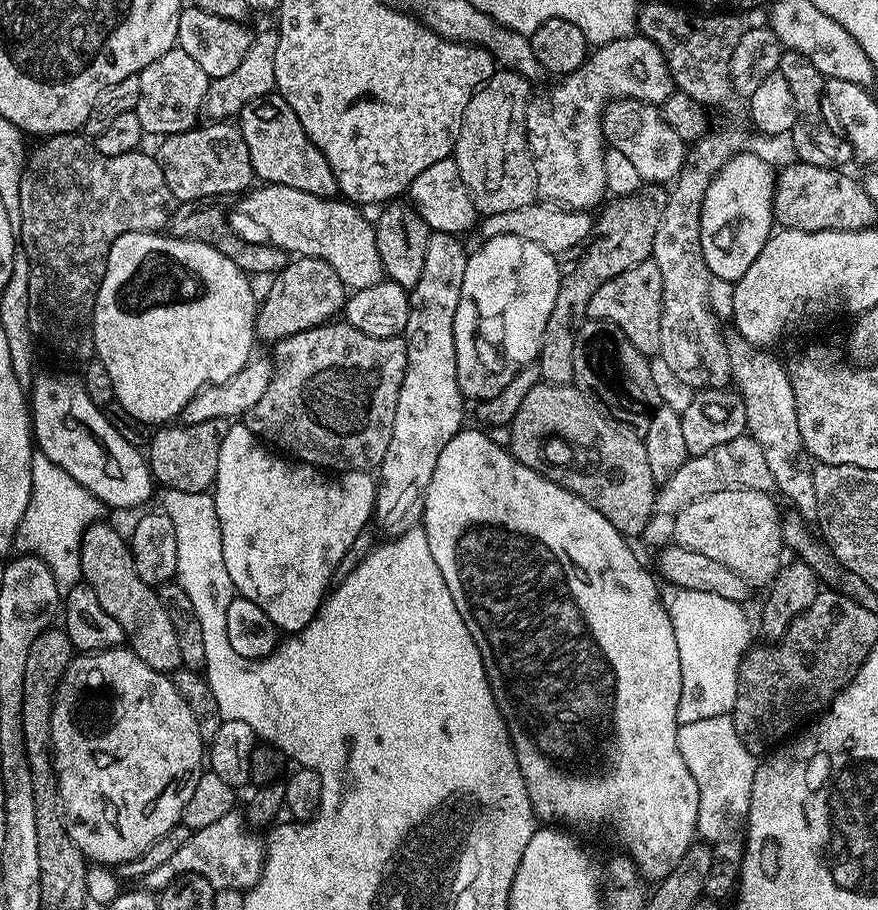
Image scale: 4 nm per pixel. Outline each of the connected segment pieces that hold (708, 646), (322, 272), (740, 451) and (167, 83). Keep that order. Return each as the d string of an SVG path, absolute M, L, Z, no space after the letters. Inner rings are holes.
M680 590L671 597L675 605L675 641L679 664L679 700L677 702L677 725L689 724L702 718L727 716L732 711L732 702L740 685L740 666L749 651L748 643L754 640L754 628L748 625L748 616L741 605L721 598L706 590Z
M301 256L289 261L289 264L278 272L268 288L268 292L259 303L255 330L257 339L262 342L282 342L299 332L306 332L310 328L315 328L320 323L327 321L329 318L341 311L342 305L346 299L346 289L344 283L334 274L332 267L324 260Z
M745 434L726 442L722 446L714 446L714 450L706 450L704 454L689 456L684 464L673 470L659 485L655 493L654 508L657 513L675 517L690 502L698 502L698 498L706 498L706 494L718 494L718 490L731 488L758 488L768 490L773 487L770 470L763 458L762 446L753 436Z
M178 46L170 49L162 58L150 62L139 74L138 82L138 102L135 111L138 114L138 122L142 122L142 130L149 137L167 138L175 136L178 132L187 132L192 120L201 109L204 96L207 93L210 78ZM192 120L192 121L191 121Z

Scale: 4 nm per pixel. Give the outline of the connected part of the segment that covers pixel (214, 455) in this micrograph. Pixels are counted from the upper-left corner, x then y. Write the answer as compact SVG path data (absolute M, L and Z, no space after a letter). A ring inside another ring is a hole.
M224 420L197 422L193 425L176 422L171 426L157 427L151 433L151 441L146 448L153 481L157 485L165 484L165 489L174 492L208 492L216 483L218 453L222 450L225 427Z

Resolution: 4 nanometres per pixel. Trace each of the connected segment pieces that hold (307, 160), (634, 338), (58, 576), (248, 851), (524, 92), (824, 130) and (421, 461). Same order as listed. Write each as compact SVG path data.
M278 94L255 97L246 102L238 115L238 127L246 138L246 150L250 150L250 162L257 181L281 184L302 190L311 196L332 198L337 195L336 179L318 146L302 130L298 114Z
M649 258L630 266L618 278L610 278L594 294L588 303L586 313L589 320L608 320L626 338L630 338L634 350L645 354L656 354L660 350L660 323L662 322L662 270L658 270L656 261Z
M39 454L32 458L32 489L26 514L20 523L19 535L24 536L31 553L41 556L50 566L56 584L62 590L73 588L81 583L80 537L85 528L97 519L96 511L101 511L99 500L74 482L64 470L54 466L45 456Z
M233 810L222 814L218 822L210 822L210 826L195 829L186 843L178 846L178 854L173 854L170 862L162 862L158 870L148 875L146 884L149 889L159 890L165 888L175 876L180 876L183 872L193 872L205 876L218 890L229 888L235 892L244 892L260 881L265 859L265 841L248 832L243 814L239 810Z
M497 70L493 72L492 77L483 84L470 98L470 102L464 111L462 118L462 126L458 130L458 138L454 149L454 159L458 166L458 174L460 181L464 183L464 187L468 189L472 203L476 205L477 213L489 216L490 214L502 214L502 210L518 210L518 206L530 206L537 203L538 193L536 191L536 171L532 165L532 154L528 151L528 131L524 123L526 122L526 110L528 109L528 101L530 99L530 91L528 92L529 81L516 72L509 70Z
M791 50L781 51L778 70L786 78L790 94L793 95L793 109L796 113L795 131L804 132L804 141L797 146L795 159L801 164L813 164L819 168L844 166L848 159L851 161L854 156L851 144L843 135L837 134L835 131L832 133L828 129L827 122L824 121L823 114L820 113L825 77L821 76L820 71L809 62L807 56Z
M432 232L429 235L422 278L418 278L418 282L410 289L408 321L402 333L408 347L408 365L402 378L402 390L398 394L398 406L394 410L394 430L390 434L390 446L386 446L386 454L378 469L376 508L372 511L372 520L374 528L376 524L377 533L392 531L395 533L405 523L403 520L407 518L408 511L415 504L417 507L430 478L434 478L434 466L438 466L438 458L442 458L446 442L457 436L466 424L464 421L466 397L458 386L458 362L454 350L454 314L458 310L462 294L462 278L466 274L469 253L464 252L463 248L456 244L456 240L457 237L450 232Z

